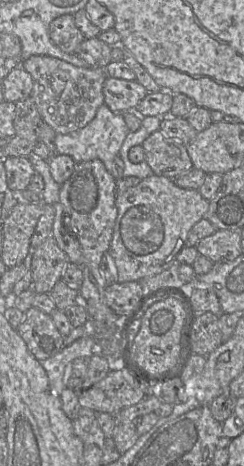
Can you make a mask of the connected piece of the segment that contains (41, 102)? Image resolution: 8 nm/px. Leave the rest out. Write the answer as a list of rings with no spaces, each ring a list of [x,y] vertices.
[[[44,55],[29,57],[21,67],[33,79],[31,98],[40,116],[57,134],[69,134],[85,127],[104,104],[103,85],[107,78],[105,68],[77,67]]]

